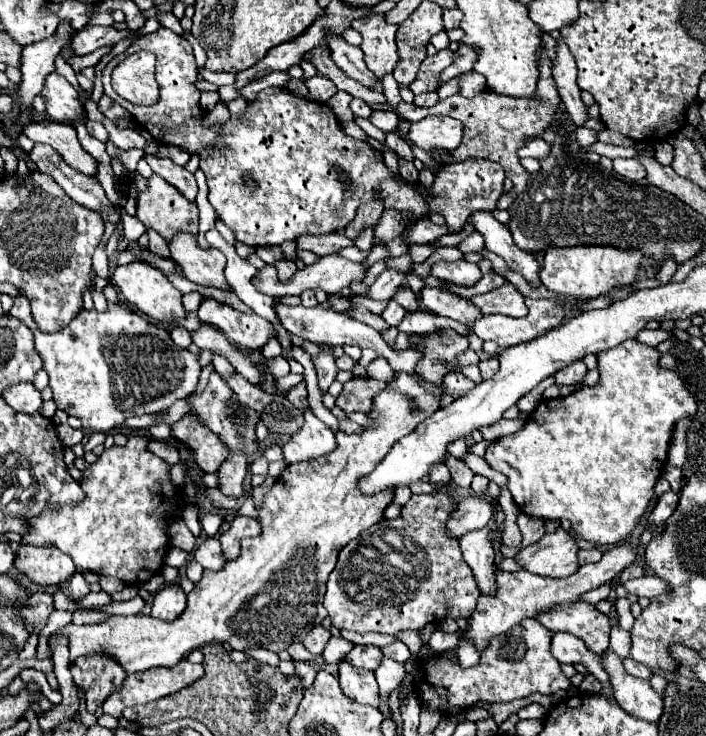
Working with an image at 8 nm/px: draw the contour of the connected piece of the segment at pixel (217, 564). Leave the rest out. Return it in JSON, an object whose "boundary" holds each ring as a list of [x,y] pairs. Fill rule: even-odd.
{"boundary":[[[208,537],[194,553],[194,559],[204,567],[204,569],[222,569],[226,565],[226,555],[222,553],[220,541],[216,537]]]}

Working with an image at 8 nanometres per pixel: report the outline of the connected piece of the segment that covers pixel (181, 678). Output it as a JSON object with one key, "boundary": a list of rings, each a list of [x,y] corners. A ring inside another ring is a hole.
{"boundary":[[[182,659],[178,665],[174,665],[174,667],[158,667],[158,669],[150,669],[150,671],[138,671],[138,673],[134,673],[134,675],[128,675],[126,679],[124,679],[124,687],[122,687],[122,691],[116,691],[104,705],[102,705],[102,709],[104,709],[104,713],[106,715],[112,715],[112,717],[122,717],[122,711],[126,709],[126,707],[134,707],[134,705],[144,705],[144,703],[148,703],[148,701],[154,701],[154,699],[162,699],[162,697],[166,697],[166,695],[170,695],[170,693],[176,693],[176,691],[180,691],[180,689],[184,689],[184,687],[190,687],[194,681],[198,681],[200,677],[204,675],[204,667],[202,665],[194,665],[194,663],[190,663],[188,659]]]}

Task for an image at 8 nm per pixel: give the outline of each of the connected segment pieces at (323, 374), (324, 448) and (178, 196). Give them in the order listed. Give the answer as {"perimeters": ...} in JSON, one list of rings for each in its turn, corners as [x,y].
{"perimeters":[[[[318,343],[318,349],[320,349],[320,353],[316,357],[312,357],[312,363],[314,363],[316,373],[318,373],[318,385],[326,393],[328,387],[332,385],[336,373],[338,373],[336,357],[334,357],[334,345]]],[[[310,409],[304,411],[304,417],[306,417],[306,423],[302,431],[298,431],[298,435],[294,435],[290,443],[282,447],[284,461],[288,465],[326,455],[336,447],[334,433],[328,429],[326,423],[322,423]]],[[[160,175],[148,179],[148,189],[138,193],[136,217],[156,229],[166,241],[170,231],[194,231],[198,233],[198,207],[188,201],[176,187],[166,183]]]]}

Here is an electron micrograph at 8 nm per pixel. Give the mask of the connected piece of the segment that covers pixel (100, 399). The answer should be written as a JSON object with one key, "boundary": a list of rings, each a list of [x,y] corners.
{"boundary":[[[110,285],[104,289],[104,295],[108,299],[106,313],[98,313],[96,309],[92,309],[92,311],[82,309],[70,321],[70,325],[66,325],[58,333],[38,331],[38,327],[32,319],[32,313],[30,313],[30,303],[22,295],[14,299],[10,315],[14,319],[22,321],[34,333],[34,347],[36,347],[36,353],[44,361],[44,371],[50,377],[50,387],[54,391],[54,401],[56,401],[58,409],[66,411],[68,415],[78,417],[82,421],[82,427],[86,427],[88,431],[108,433],[110,429],[120,427],[128,417],[166,411],[174,401],[188,397],[198,383],[200,365],[198,365],[198,359],[190,351],[178,347],[170,339],[168,329],[164,329],[162,325],[150,323],[148,319],[144,319],[142,315],[138,315],[134,311],[116,307],[114,305],[116,291]]]}

